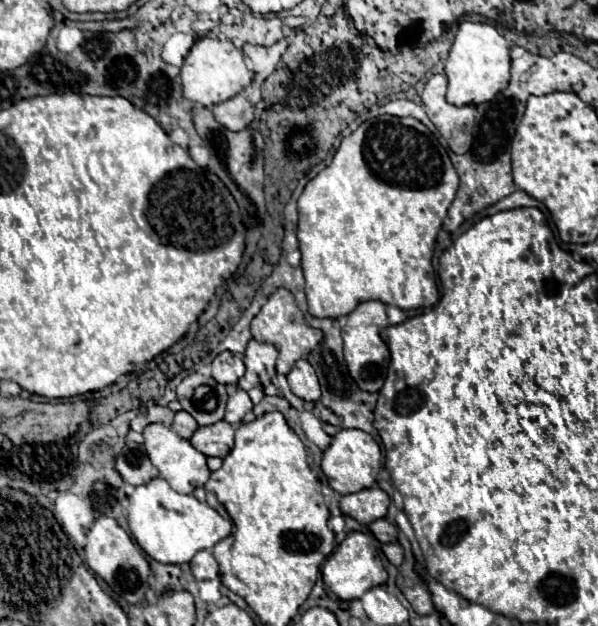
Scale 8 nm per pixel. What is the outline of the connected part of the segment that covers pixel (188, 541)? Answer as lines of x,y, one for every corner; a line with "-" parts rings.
156,477
134,489
128,505
128,525
136,543
160,563
188,563
200,549
212,549
220,539
228,537
232,529
232,523
226,521
218,511
214,511
206,503
200,503
194,495
176,493
162,477

